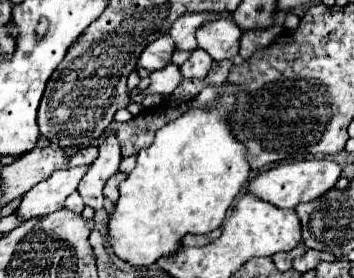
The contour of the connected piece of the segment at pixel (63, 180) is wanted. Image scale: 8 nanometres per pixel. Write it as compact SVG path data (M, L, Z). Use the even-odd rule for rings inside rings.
M86 165L72 167L66 171L56 171L54 175L50 175L50 179L38 183L22 197L22 203L16 209L16 215L22 219L32 219L32 217L44 217L62 209L64 199L76 191L86 171L88 171Z

